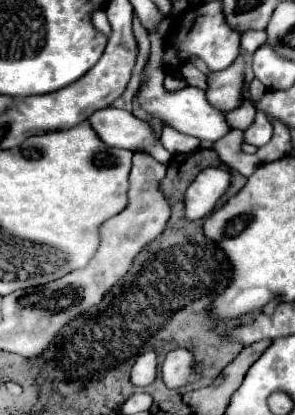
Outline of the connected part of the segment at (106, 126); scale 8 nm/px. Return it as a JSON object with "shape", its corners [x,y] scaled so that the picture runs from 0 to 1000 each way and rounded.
{"shape":[[[369,255],[329,265],[295,284],[342,342],[383,357],[431,357],[451,366],[498,366],[532,390],[566,395],[580,371],[546,352],[539,333],[519,328],[498,294],[464,289],[444,270]]]}

